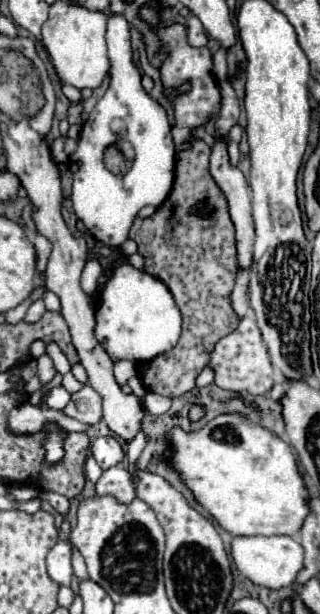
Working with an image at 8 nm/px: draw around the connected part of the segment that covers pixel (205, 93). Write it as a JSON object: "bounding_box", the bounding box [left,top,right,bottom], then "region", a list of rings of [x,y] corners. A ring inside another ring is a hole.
{"bounding_box":[158,24,220,150],"region":[[[174,24],[170,28],[162,28],[158,30],[160,40],[164,42],[164,50],[168,54],[166,62],[162,64],[162,80],[164,80],[164,90],[166,94],[172,98],[174,102],[174,112],[176,112],[176,126],[172,128],[172,136],[174,136],[174,144],[176,150],[180,150],[180,146],[188,144],[188,138],[192,138],[192,128],[204,124],[210,116],[214,116],[220,108],[220,94],[218,94],[218,84],[214,82],[210,70],[212,70],[212,56],[208,52],[208,48],[192,48],[186,44],[186,28],[182,24]],[[190,80],[192,82],[192,90],[188,94],[182,96],[174,96],[176,88]]]}

